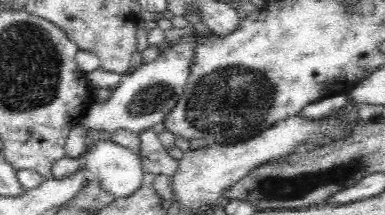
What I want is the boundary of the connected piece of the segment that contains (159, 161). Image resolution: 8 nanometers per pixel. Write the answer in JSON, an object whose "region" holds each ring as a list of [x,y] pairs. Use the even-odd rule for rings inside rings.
{"region":[[[145,129],[139,134],[141,140],[140,161],[143,172],[152,174],[175,175],[179,163],[168,153],[153,129]]]}

